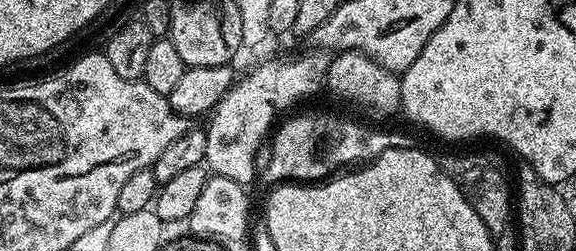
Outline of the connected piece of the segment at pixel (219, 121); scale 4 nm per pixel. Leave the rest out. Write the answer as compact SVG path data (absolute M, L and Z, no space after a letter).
M308 48L301 58L268 58L258 63L249 74L241 78L239 75L207 119L204 162L209 171L226 176L226 180L234 180L245 188L251 187L251 182L255 183L258 178L256 157L260 149L265 149L278 119L291 111L295 102L319 92L320 85L323 87L326 82L329 61L325 51Z

